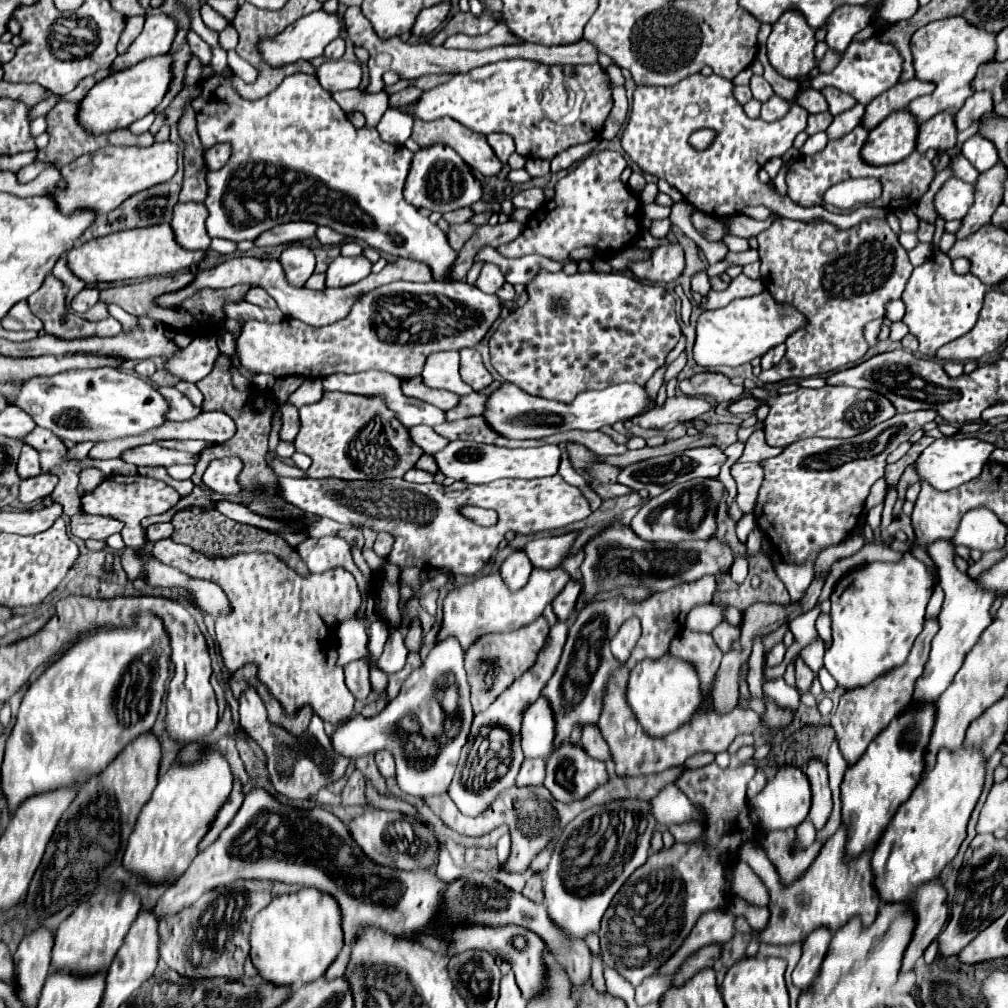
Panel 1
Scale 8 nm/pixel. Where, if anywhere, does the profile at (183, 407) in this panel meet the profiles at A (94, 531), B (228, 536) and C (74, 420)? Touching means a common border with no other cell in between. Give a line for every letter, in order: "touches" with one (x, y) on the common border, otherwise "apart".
A: apart
B: apart
C: touches (167, 401)

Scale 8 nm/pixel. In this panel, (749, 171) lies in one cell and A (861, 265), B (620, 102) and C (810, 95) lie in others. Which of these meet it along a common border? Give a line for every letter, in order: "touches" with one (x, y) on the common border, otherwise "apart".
A: touches (828, 221)
B: touches (626, 120)
C: touches (802, 107)

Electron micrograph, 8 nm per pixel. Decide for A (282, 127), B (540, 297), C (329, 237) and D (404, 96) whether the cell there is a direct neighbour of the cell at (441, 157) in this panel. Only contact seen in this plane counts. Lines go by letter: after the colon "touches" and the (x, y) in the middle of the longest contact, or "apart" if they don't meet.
A: touches (404, 185)
B: apart
C: apart
D: apart

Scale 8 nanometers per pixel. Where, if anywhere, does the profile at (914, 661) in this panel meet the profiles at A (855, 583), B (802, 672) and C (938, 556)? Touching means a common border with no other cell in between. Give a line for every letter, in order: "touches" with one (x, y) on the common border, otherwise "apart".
A: touches (890, 669)
B: apart
C: touches (927, 659)

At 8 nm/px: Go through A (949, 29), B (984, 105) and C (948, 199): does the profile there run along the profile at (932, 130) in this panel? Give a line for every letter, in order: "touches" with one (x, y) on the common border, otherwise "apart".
A: touches (935, 115)
B: touches (954, 123)
C: apart

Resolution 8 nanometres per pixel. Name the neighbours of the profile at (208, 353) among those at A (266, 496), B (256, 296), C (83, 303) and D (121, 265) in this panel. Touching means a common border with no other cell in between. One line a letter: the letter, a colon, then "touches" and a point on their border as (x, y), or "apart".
A: touches (211, 370)
B: apart
C: apart
D: apart

